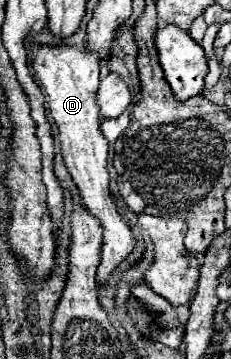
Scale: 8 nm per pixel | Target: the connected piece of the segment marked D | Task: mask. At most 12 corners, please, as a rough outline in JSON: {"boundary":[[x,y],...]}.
{"boundary":[[33,46],[83,206],[101,222],[97,284],[135,248],[109,190],[99,64],[71,46]]}

